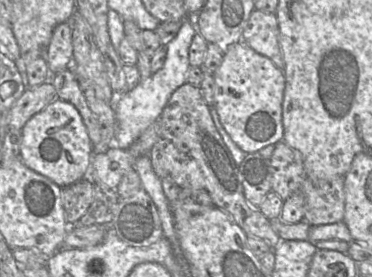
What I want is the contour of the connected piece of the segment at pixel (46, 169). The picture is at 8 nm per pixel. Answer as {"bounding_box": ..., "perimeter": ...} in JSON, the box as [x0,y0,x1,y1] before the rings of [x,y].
{"bounding_box":[19,99,93,188],"perimeter":[[[56,99],[35,114],[21,129],[19,158],[29,169],[48,178],[61,188],[87,178],[93,147],[87,128],[78,110],[66,101]]]}

